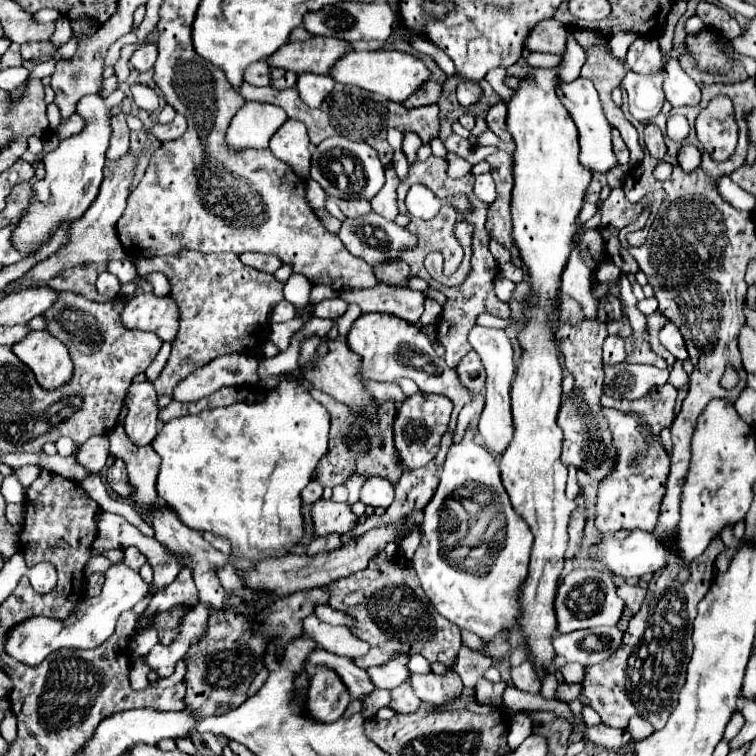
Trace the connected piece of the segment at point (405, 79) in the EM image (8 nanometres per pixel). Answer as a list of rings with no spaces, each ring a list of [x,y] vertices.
[[[350,51],[346,57],[342,57],[330,73],[338,83],[346,85],[356,85],[360,89],[380,93],[392,101],[406,101],[424,81],[430,79],[430,69],[420,61],[418,57],[402,51]]]

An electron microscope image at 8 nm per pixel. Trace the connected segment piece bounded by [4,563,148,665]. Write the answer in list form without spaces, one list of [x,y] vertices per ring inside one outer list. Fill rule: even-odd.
[[[114,563],[106,571],[106,583],[102,587],[102,593],[98,597],[82,597],[76,605],[76,611],[66,621],[56,621],[48,617],[32,617],[20,625],[16,625],[4,649],[18,661],[28,665],[38,665],[48,657],[48,653],[62,649],[62,647],[74,647],[74,649],[90,649],[104,643],[106,637],[114,633],[114,619],[122,611],[132,609],[144,595],[148,593],[148,583],[140,577],[138,571],[126,567],[124,563]]]

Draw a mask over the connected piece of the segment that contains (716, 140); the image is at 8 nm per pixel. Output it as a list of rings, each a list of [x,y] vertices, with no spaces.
[[[714,97],[708,107],[700,111],[700,117],[696,119],[696,135],[714,161],[726,161],[734,153],[738,127],[728,97]]]

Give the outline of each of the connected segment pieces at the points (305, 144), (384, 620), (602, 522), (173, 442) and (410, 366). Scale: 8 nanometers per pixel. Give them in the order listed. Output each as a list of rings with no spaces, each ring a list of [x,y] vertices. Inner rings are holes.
[[[288,119],[272,137],[270,151],[274,153],[274,157],[284,161],[286,165],[292,165],[292,169],[296,169],[296,173],[300,173],[300,177],[304,177],[304,181],[310,179],[308,169],[310,169],[312,153],[310,153],[308,133],[306,133],[302,121]]]
[[[380,553],[370,561],[370,565],[364,571],[342,577],[334,581],[330,587],[332,587],[330,605],[356,617],[356,627],[352,627],[352,633],[368,641],[370,645],[366,657],[356,661],[360,669],[382,665],[390,661],[394,653],[420,653],[428,661],[442,661],[448,667],[456,659],[456,653],[460,651],[462,645],[460,629],[450,621],[446,621],[444,617],[440,617],[436,609],[432,609],[432,603],[428,601],[424,589],[420,589],[420,579],[416,577],[410,559],[406,559],[404,555],[398,553],[394,557],[388,557],[386,553]],[[354,591],[364,591],[366,597],[360,605],[346,607],[344,597]]]
[[[602,407],[602,413],[612,429],[616,441],[616,469],[600,483],[596,503],[596,527],[602,533],[616,533],[620,529],[652,531],[660,515],[660,501],[666,491],[666,477],[670,471],[670,455],[658,437],[652,441],[648,427],[640,425],[634,413]]]
[[[314,363],[298,367],[296,373],[282,373],[276,387],[272,387],[258,403],[236,403],[222,409],[202,411],[200,415],[186,415],[168,421],[152,441],[152,447],[162,457],[156,491],[158,497],[168,504],[192,529],[210,531],[226,537],[232,545],[232,553],[226,565],[218,567],[222,587],[238,597],[246,607],[256,609],[266,593],[252,591],[244,585],[242,573],[236,569],[234,559],[270,559],[290,553],[304,537],[304,515],[302,515],[302,489],[310,483],[312,473],[328,451],[328,429],[330,415],[310,395],[310,383],[304,373],[314,369]]]
[[[364,313],[354,321],[346,341],[348,341],[348,347],[352,351],[362,355],[362,359],[364,359],[362,367],[364,367],[364,377],[366,379],[396,381],[400,377],[410,377],[420,387],[420,391],[424,391],[424,393],[442,393],[452,401],[454,408],[450,422],[435,457],[437,465],[442,466],[446,459],[448,447],[452,443],[458,413],[466,403],[470,403],[472,395],[468,393],[468,389],[464,389],[460,385],[456,371],[450,369],[442,357],[436,355],[436,351],[434,351],[436,337],[426,335],[422,331],[422,327],[408,325],[408,321],[400,321],[400,319],[392,317],[390,313]]]

